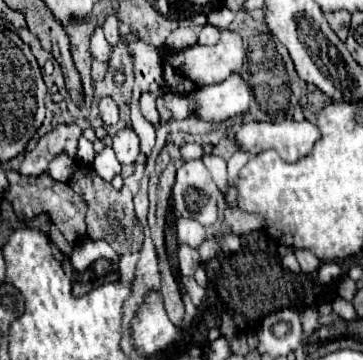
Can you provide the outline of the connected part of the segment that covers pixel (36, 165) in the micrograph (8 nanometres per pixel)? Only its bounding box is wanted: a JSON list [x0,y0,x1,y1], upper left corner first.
[19,122,81,176]

